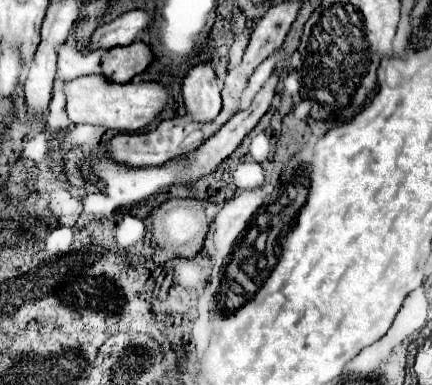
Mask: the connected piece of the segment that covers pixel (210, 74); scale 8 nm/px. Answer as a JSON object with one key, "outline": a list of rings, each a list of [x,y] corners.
{"outline":[[[209,62],[195,64],[183,78],[183,98],[187,114],[199,122],[209,122],[221,112],[221,88]]]}

